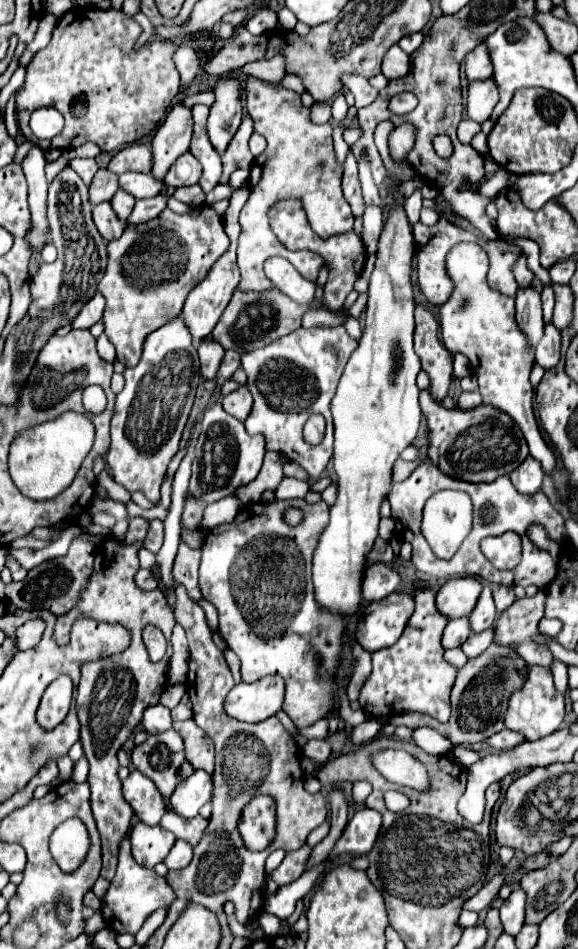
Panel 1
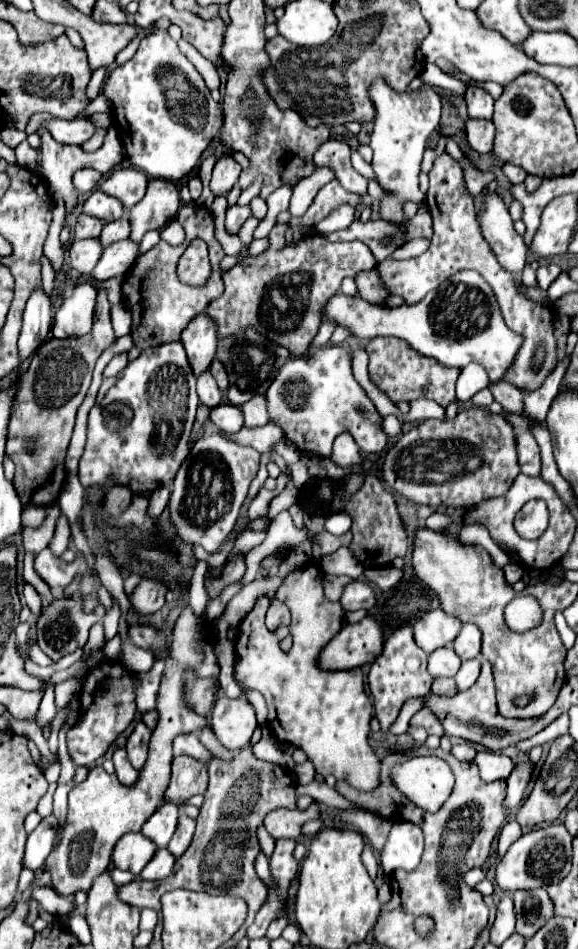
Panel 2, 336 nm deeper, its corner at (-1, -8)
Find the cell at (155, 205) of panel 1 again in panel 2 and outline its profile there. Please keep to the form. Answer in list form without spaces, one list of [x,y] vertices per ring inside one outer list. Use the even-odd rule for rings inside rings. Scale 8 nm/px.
[[[118,240],[116,244],[104,248],[100,262],[92,270],[92,276],[96,280],[108,280],[112,276],[122,276],[128,272],[128,268],[134,264],[140,244],[134,240]]]

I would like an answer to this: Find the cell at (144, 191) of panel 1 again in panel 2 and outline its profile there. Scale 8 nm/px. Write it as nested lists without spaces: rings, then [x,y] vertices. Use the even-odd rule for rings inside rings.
[[[94,190],[90,194],[90,198],[84,202],[82,210],[86,214],[90,214],[90,216],[100,218],[104,224],[112,222],[112,220],[116,220],[116,218],[120,218],[124,214],[124,206],[120,204],[120,200],[104,194],[102,190]]]

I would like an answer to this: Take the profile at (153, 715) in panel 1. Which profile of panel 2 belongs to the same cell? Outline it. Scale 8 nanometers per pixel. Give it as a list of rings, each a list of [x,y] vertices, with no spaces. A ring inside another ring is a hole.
[[[194,732],[176,736],[176,740],[172,742],[172,746],[174,746],[174,756],[188,754],[188,756],[194,756],[194,758],[202,760],[204,764],[210,760],[210,752],[200,744],[200,740],[198,740],[198,736]]]

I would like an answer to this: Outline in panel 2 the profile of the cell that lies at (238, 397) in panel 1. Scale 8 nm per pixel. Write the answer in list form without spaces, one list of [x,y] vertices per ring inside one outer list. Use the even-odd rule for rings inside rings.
[[[222,402],[210,412],[212,422],[226,434],[236,434],[242,428],[242,410],[230,402]]]

